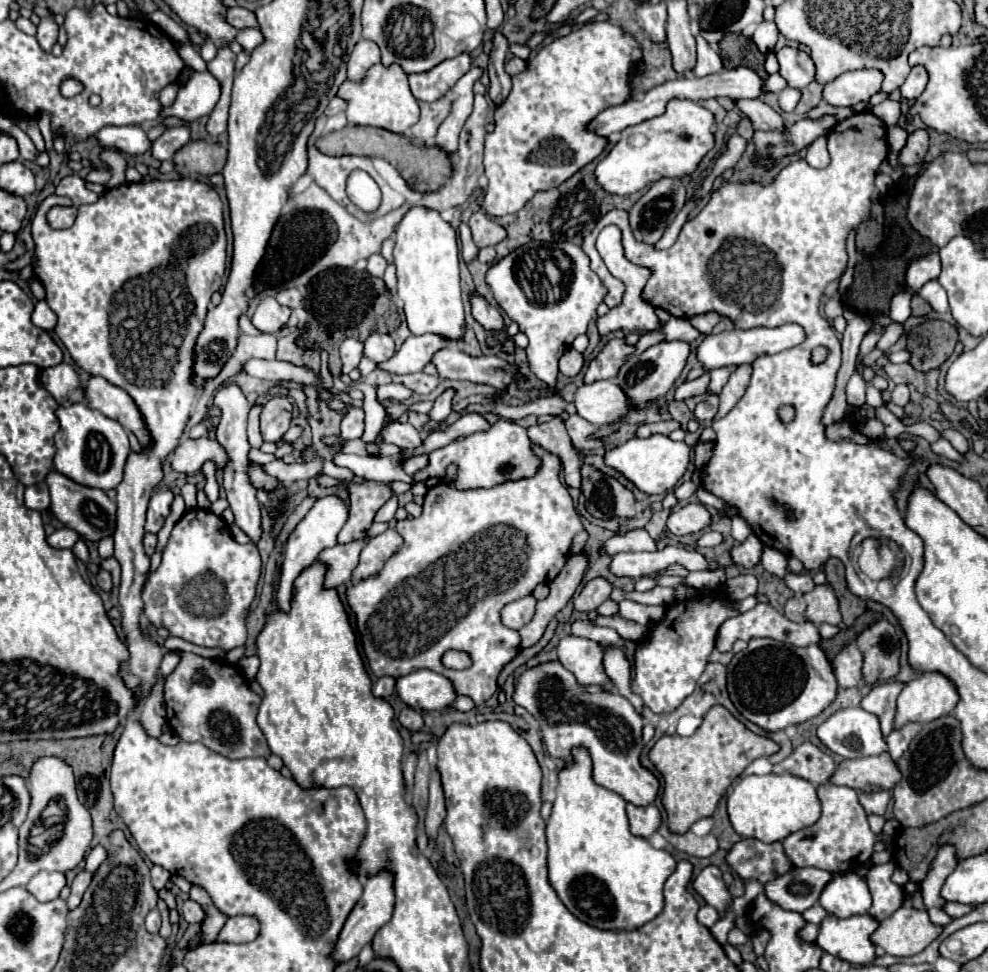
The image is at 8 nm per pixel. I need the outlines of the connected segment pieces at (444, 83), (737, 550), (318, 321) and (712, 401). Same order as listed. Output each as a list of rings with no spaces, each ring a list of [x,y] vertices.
[[[466,52],[458,54],[456,58],[448,58],[428,72],[410,74],[408,76],[410,90],[418,100],[434,102],[442,98],[458,82],[458,78],[470,70],[470,66],[472,66],[470,56]]]
[[[752,532],[746,538],[746,542],[742,542],[742,544],[738,544],[738,546],[732,548],[732,560],[738,566],[754,568],[760,562],[760,558],[762,558],[762,550],[764,550],[764,544]]]
[[[330,268],[318,274],[310,282],[306,308],[312,318],[308,320],[308,332],[298,338],[298,344],[302,348],[320,346],[326,350],[330,354],[330,372],[334,376],[342,370],[342,364],[338,364],[338,344],[342,344],[348,336],[364,342],[372,332],[392,332],[392,328],[400,324],[394,294],[386,288],[384,280],[352,268]]]
[[[708,396],[708,400],[706,402],[700,402],[698,406],[696,406],[696,410],[694,410],[694,416],[696,416],[696,420],[712,420],[714,416],[716,416],[716,412],[718,412],[718,396]]]

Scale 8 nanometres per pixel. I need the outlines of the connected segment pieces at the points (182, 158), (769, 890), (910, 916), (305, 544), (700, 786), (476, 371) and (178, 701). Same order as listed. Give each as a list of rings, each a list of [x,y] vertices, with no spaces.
[[[192,140],[174,154],[174,164],[182,176],[190,176],[194,172],[200,176],[212,176],[216,172],[222,172],[226,158],[228,150],[224,146]]]
[[[792,868],[778,880],[766,884],[764,890],[766,896],[784,910],[804,912],[818,902],[822,888],[826,888],[832,878],[832,872],[820,868]]]
[[[904,904],[890,918],[880,922],[880,928],[872,934],[872,942],[876,946],[880,946],[886,954],[892,954],[892,956],[914,956],[914,954],[922,952],[932,940],[936,940],[940,936],[940,932],[942,932],[942,926],[932,924],[926,910],[918,910],[918,908],[910,906],[910,904]]]
[[[332,494],[332,496],[324,496],[324,498],[318,498],[316,504],[310,508],[310,512],[304,516],[304,520],[292,530],[292,534],[288,536],[286,540],[286,548],[284,548],[284,562],[282,562],[282,576],[280,576],[280,584],[278,584],[278,590],[274,594],[274,602],[278,608],[282,610],[290,610],[290,598],[292,598],[292,582],[294,578],[304,570],[308,568],[310,564],[316,562],[318,554],[328,548],[328,546],[334,546],[336,544],[336,536],[340,532],[340,528],[344,526],[346,522],[346,516],[348,516],[348,504]]]
[[[720,704],[708,710],[704,722],[692,736],[662,736],[650,750],[650,760],[666,780],[662,804],[668,812],[668,828],[676,834],[682,834],[688,832],[696,820],[712,816],[718,800],[726,788],[744,772],[744,768],[756,758],[770,756],[778,750],[780,744],[750,732]]]
[[[456,344],[440,350],[434,354],[432,364],[438,368],[438,376],[448,378],[448,380],[468,380],[474,384],[488,384],[492,388],[508,388],[512,384],[512,380],[516,380],[516,366],[512,366],[508,360],[504,360],[498,354],[482,354],[482,356],[470,356],[464,354],[462,350],[458,350]]]
[[[190,652],[182,654],[180,664],[166,676],[164,684],[166,718],[182,742],[202,742],[206,748],[228,760],[270,756],[266,738],[256,724],[262,698],[254,694],[240,676],[238,668],[228,662],[202,658]]]

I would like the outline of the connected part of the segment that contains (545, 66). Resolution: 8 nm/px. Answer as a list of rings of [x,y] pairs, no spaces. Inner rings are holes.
[[[608,20],[578,26],[568,36],[544,46],[534,60],[530,58],[528,68],[512,76],[512,90],[494,116],[496,130],[492,134],[486,134],[484,168],[490,184],[484,192],[484,210],[492,216],[514,214],[538,190],[556,188],[558,184],[574,176],[574,172],[596,160],[608,146],[608,140],[602,140],[602,136],[594,136],[586,128],[586,124],[590,124],[590,120],[594,120],[594,116],[604,108],[624,104],[632,98],[632,72],[644,72],[642,48],[628,32]]]

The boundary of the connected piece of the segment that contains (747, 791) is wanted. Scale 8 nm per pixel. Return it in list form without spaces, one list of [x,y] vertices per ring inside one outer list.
[[[792,774],[744,776],[734,784],[728,796],[728,816],[734,830],[742,838],[758,838],[766,844],[780,842],[790,836],[790,832],[798,832],[798,828],[814,824],[814,820],[818,820],[818,812],[822,812],[822,806],[818,804],[816,786]]]

